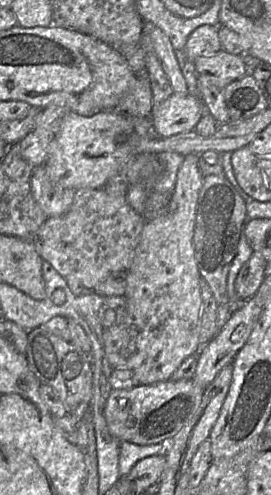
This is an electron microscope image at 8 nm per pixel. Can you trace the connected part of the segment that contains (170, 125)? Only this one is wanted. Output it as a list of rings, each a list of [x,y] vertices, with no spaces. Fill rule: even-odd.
[[[173,94],[159,106],[153,106],[151,120],[155,132],[162,137],[194,131],[205,115],[203,102],[190,94]]]

